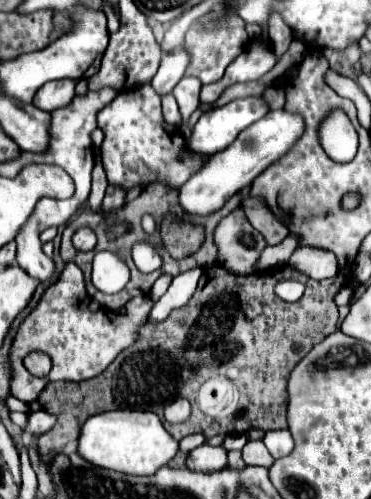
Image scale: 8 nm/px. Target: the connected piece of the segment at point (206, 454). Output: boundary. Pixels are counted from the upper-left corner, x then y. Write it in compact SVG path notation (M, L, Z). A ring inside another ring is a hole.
M203 444L189 452L187 468L195 472L217 472L227 466L227 450L223 446Z

